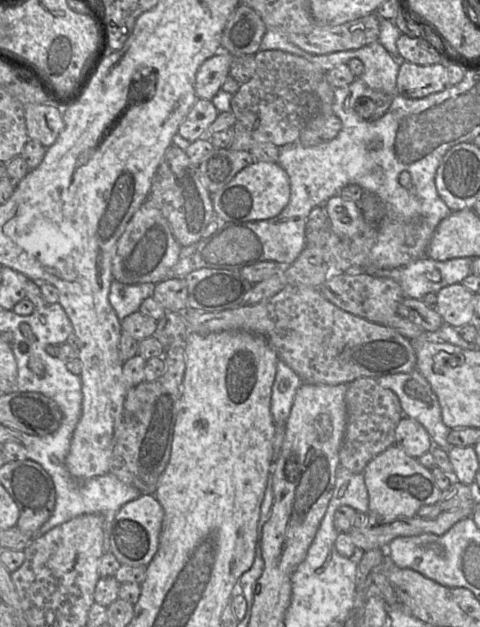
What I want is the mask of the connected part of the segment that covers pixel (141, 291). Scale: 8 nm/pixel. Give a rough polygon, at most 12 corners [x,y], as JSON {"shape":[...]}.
{"shape":[[113,279],[109,302],[119,320],[137,312],[155,284]]}

